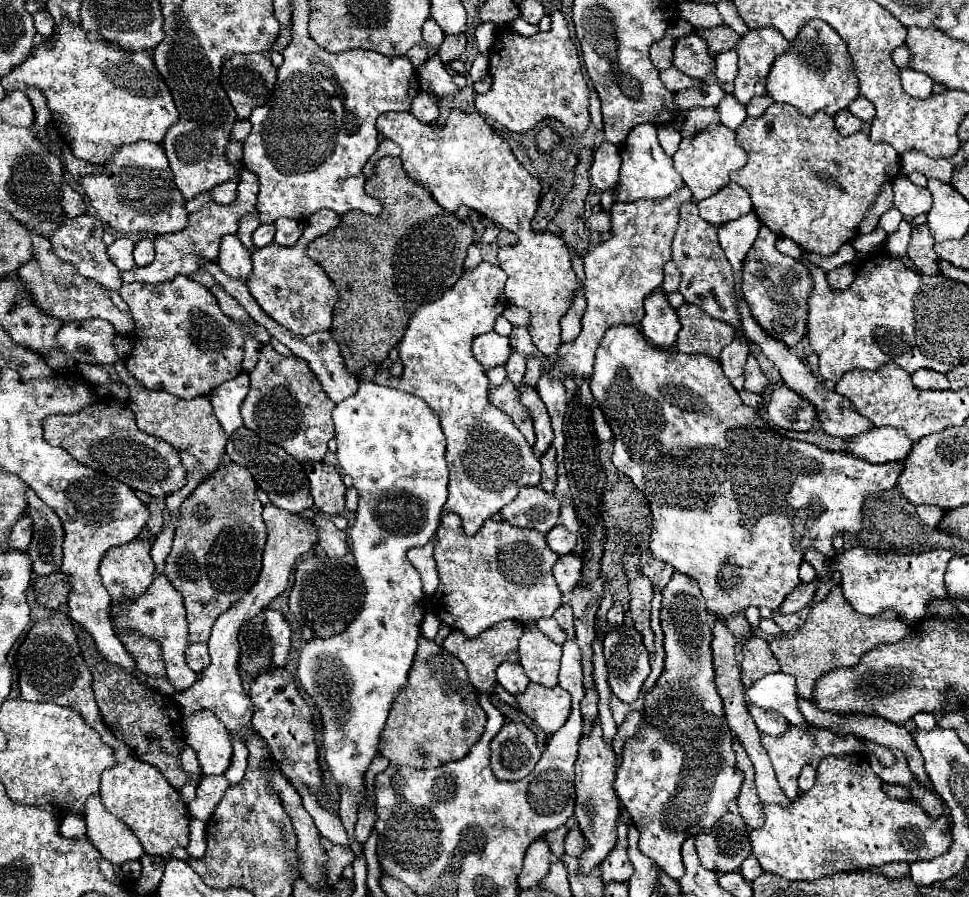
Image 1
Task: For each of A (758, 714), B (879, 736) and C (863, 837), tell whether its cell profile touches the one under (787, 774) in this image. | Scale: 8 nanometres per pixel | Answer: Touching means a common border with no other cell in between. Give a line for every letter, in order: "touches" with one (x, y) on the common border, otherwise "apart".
A: touches (776, 736)
B: touches (836, 732)
C: touches (839, 756)

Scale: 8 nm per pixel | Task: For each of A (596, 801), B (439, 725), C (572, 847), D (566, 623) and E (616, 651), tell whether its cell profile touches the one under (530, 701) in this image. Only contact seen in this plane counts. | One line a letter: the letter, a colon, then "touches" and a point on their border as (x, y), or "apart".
A: apart
B: apart
C: apart
D: apart
E: apart

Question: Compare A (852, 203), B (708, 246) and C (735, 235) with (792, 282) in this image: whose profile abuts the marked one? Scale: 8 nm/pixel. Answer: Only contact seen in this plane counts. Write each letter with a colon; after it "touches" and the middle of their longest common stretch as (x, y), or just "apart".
A: touches (770, 229)
B: touches (737, 285)
C: touches (749, 249)

